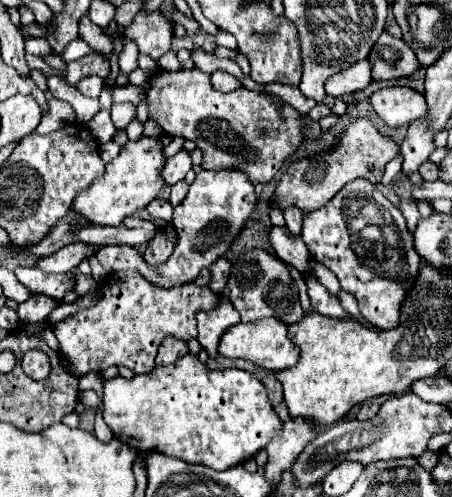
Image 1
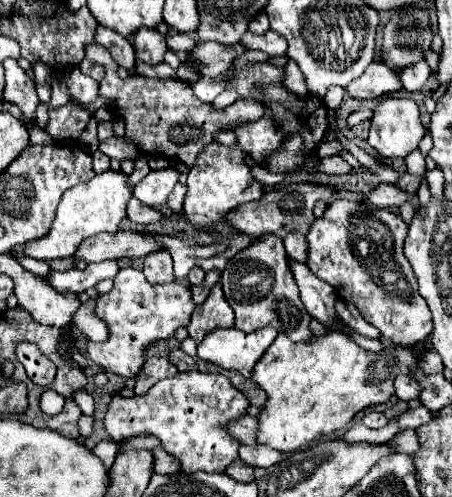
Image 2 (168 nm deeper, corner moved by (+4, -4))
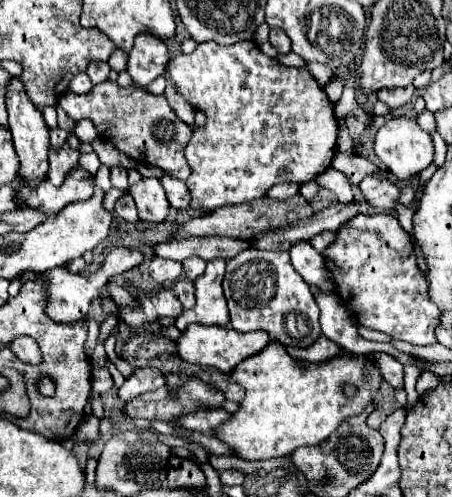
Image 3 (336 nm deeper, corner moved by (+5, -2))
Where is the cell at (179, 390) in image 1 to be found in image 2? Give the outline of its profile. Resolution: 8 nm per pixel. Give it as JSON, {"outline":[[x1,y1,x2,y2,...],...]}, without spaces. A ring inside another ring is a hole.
{"outline":[[196,370,178,372,154,384,144,396,134,394,128,398,120,392,112,392,104,428,116,444,142,434,156,436,162,448,180,462,186,474,198,470,224,472,228,464,238,458,238,448,242,446,228,428,232,422,246,416,248,406,248,398,222,374,202,374]]}

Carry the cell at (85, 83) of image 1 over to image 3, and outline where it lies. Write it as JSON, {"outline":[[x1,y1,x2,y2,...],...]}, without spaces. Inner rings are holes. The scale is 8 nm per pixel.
{"outline":[[77,74,71,80,71,84,69,84,69,90,75,92,75,94,87,94,91,88,93,88,93,84,91,84,91,80,89,80,87,74]]}

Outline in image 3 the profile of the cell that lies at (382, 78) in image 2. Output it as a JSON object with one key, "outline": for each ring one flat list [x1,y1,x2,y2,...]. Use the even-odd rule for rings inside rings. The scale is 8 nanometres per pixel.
{"outline":[[409,84,405,88,397,88,397,90,381,90,381,94,377,94,377,96,389,108,399,108,399,106,405,106,407,102,411,102,413,94,415,94,415,86]]}

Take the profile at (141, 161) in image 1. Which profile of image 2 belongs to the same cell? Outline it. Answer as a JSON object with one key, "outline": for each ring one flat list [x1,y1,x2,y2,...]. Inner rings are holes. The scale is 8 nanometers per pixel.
{"outline":[[108,168,106,172,96,174,82,184,76,184,68,192,64,192,48,236,44,236,42,240,34,240,34,244,26,244,26,248,14,248,12,252,24,252,36,260,70,258,84,238,100,232,116,232,120,228,120,222,126,218,128,200,134,196,134,186,128,182,128,178,130,176,122,170,116,172]]}

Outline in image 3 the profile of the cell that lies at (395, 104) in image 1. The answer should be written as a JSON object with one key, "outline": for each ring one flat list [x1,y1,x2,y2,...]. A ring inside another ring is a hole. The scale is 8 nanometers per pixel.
{"outline":[[393,118,379,128,375,138,375,154,399,182,407,182,411,178,417,178,433,162,435,152,429,134,423,132,415,120]]}

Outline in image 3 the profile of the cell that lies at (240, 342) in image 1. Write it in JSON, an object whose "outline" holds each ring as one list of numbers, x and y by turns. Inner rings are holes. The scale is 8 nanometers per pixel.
{"outline":[[187,326,181,332,181,336,175,340,175,344,177,344,177,354,181,360,191,362,191,364,217,368,223,374,229,374,233,366,237,366,245,358,261,352,269,344,269,334,265,334,263,330,241,334,231,328,221,328,221,326]]}

